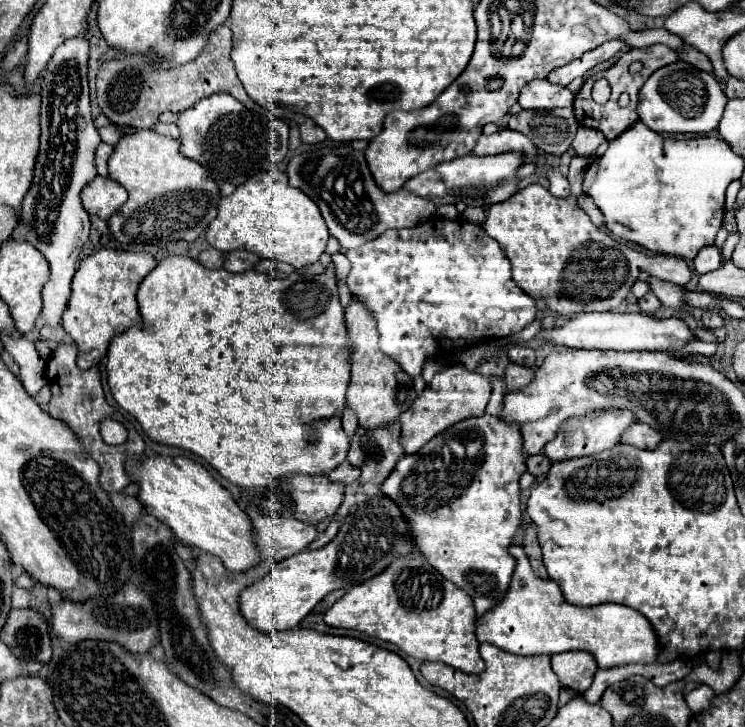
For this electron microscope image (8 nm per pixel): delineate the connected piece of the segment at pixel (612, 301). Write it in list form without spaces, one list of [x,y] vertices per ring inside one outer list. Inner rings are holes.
[[[581,155],[573,157],[571,165],[571,195],[565,199],[553,197],[541,185],[527,185],[525,189],[517,191],[511,199],[503,203],[495,203],[489,207],[485,219],[485,231],[493,237],[501,249],[505,251],[507,259],[513,267],[515,283],[531,297],[543,299],[547,309],[555,311],[561,317],[573,317],[585,311],[615,311],[631,293],[633,283],[637,281],[641,271],[655,269],[653,257],[639,253],[619,241],[615,241],[609,233],[597,229],[587,213],[577,205],[577,197],[583,195],[583,177],[587,171],[589,161]]]

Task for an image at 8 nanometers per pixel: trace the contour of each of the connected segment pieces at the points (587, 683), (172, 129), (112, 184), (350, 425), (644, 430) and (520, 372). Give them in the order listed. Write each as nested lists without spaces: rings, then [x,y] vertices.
[[[559,653],[559,657],[551,657],[551,665],[559,677],[559,683],[577,693],[591,687],[597,671],[595,657],[591,657],[591,653]]]
[[[157,123],[153,129],[155,129],[157,133],[161,133],[161,135],[179,139],[179,127],[177,127],[177,123]]]
[[[99,175],[81,193],[81,203],[87,213],[97,215],[99,219],[109,219],[125,201],[127,189],[121,183]]]
[[[345,407],[345,413],[343,413],[343,427],[345,427],[345,435],[351,439],[357,431],[357,421],[355,421],[355,413],[351,413],[347,407]]]
[[[635,421],[635,425],[629,425],[629,429],[621,435],[619,443],[627,443],[641,449],[655,449],[655,445],[661,441],[661,433],[649,429],[649,425]]]
[[[515,363],[507,365],[505,381],[507,381],[509,391],[519,391],[527,387],[533,381],[533,377],[535,377],[535,367],[525,367],[525,365],[515,365]]]

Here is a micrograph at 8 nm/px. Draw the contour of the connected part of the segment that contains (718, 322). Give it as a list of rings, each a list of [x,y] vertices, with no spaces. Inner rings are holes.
[[[705,311],[701,315],[701,323],[707,329],[717,329],[717,327],[723,327],[723,317],[717,311]]]

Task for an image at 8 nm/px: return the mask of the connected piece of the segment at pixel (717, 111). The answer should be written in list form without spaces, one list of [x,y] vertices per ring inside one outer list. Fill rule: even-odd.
[[[677,61],[657,69],[645,81],[639,93],[637,111],[639,121],[655,133],[707,133],[717,129],[725,105],[727,97],[721,83],[713,75],[693,67],[687,61]]]

